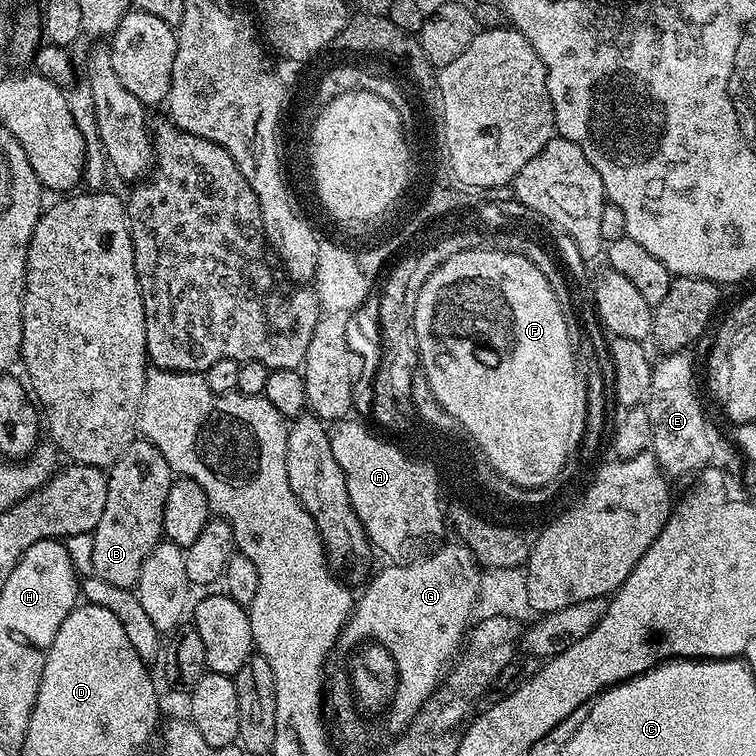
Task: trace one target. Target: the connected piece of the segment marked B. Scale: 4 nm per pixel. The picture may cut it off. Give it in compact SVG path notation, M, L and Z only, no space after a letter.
M137 438L107 473L108 489L102 518L94 538L94 570L99 579L129 590L139 582L139 571L164 536L162 510L174 479L172 467L149 440Z

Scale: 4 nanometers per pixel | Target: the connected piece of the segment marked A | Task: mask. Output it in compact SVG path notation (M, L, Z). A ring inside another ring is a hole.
M345 418L342 420L335 421L331 425L330 431L328 433L328 438L330 440L330 450L334 450L334 459L338 462L338 466L342 466L344 471L344 477L346 478L346 490L350 490L350 502L352 503L353 510L358 514L358 518L362 522L364 527L364 532L368 535L371 547L373 549L381 548L386 555L389 556L389 561L392 562L408 562L413 558L419 557L420 552L428 543L431 542L435 536L440 536L446 532L446 511L445 505L442 503L442 480L438 475L437 469L433 467L432 464L425 462L423 459L415 460L412 456L407 456L400 448L395 448L388 440L383 440L380 436L375 436L370 429L364 424L359 424L358 421L352 420L353 418Z

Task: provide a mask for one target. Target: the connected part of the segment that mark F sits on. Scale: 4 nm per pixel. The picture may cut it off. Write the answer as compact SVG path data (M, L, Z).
M481 246L462 250L462 254L454 254L454 258L446 258L446 262L442 262L442 266L438 266L438 270L434 270L430 278L426 278L414 311L413 328L417 332L420 348L418 364L434 392L434 397L453 416L455 423L460 428L464 427L476 439L477 446L484 451L483 459L497 473L499 479L504 482L509 480L510 485L516 488L521 484L540 484L540 481L552 477L560 464L564 463L564 458L572 450L573 444L576 444L583 424L584 389L577 384L576 376L573 375L572 355L568 350L564 322L560 319L555 297L554 290L550 290L550 283L546 280L546 274L542 274L542 270L534 266L534 262L517 252L505 252L495 246Z

